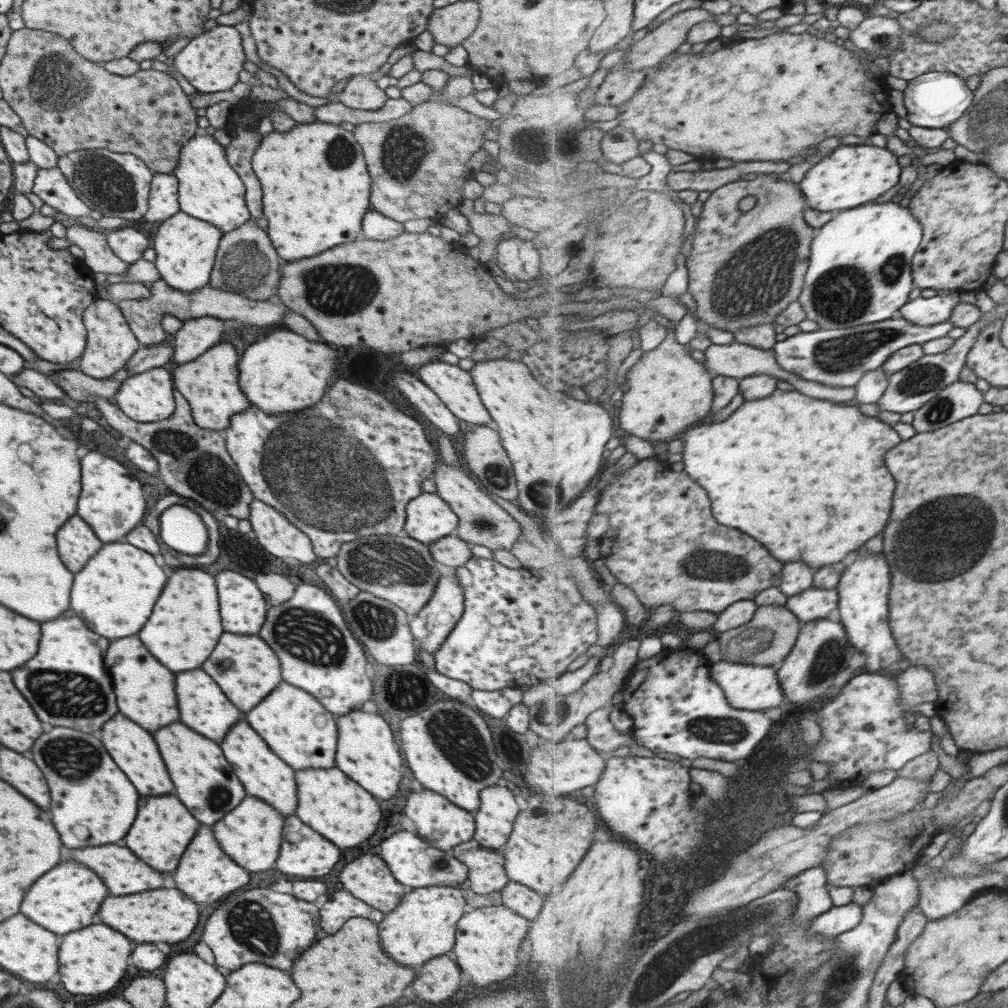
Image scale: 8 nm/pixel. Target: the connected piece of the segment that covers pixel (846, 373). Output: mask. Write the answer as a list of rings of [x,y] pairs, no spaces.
[[[893,317],[881,321],[881,323],[863,324],[863,326],[855,326],[854,328],[839,328],[839,329],[820,329],[817,332],[799,332],[795,336],[786,338],[782,342],[778,342],[774,348],[777,360],[786,371],[794,372],[801,379],[822,382],[827,386],[835,386],[835,388],[855,388],[857,383],[867,371],[874,371],[883,368],[888,363],[889,358],[895,352],[901,351],[903,348],[912,345],[925,345],[929,341],[948,337],[949,332],[955,326],[951,321],[945,321],[943,324],[931,326],[919,326],[912,324],[905,317]]]

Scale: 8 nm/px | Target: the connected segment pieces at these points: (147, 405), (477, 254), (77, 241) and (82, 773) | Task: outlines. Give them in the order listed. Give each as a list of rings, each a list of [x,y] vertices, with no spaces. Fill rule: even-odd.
[[[163,366],[128,376],[113,397],[125,416],[151,423],[165,420],[174,411],[174,393],[170,368]]]
[[[461,200],[456,208],[467,219],[472,233],[480,238],[479,243],[471,247],[468,254],[471,259],[480,263],[485,263],[493,258],[496,244],[503,234],[511,232],[516,237],[526,235],[523,227],[510,224],[500,214],[484,213],[480,215],[474,212],[472,200]]]
[[[79,223],[66,228],[66,239],[83,251],[83,263],[93,273],[123,274],[129,266],[113,254],[103,234]]]
[[[51,728],[33,742],[31,758],[47,780],[51,822],[63,846],[101,846],[113,844],[125,836],[135,818],[139,796],[123,772],[111,762],[99,738],[71,728]],[[63,768],[69,780],[63,780]]]

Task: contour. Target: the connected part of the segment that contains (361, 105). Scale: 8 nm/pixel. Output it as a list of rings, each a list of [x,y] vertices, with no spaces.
[[[355,75],[348,77],[338,94],[339,102],[347,108],[377,110],[386,100],[385,93],[375,85],[375,76]]]

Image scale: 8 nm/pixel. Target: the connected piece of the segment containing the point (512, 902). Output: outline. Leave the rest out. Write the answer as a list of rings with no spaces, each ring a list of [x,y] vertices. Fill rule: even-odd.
[[[508,881],[505,887],[500,890],[501,905],[517,912],[519,916],[527,920],[533,920],[542,907],[545,895],[536,893],[534,890]]]

